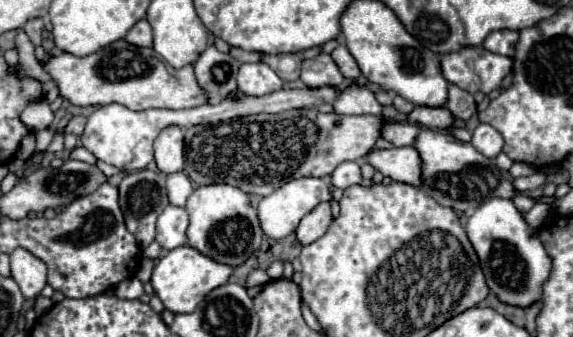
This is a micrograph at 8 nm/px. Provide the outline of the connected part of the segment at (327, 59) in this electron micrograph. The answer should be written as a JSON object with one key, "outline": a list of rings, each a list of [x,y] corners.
{"outline":[[[319,54],[311,60],[303,60],[301,82],[309,88],[319,88],[319,86],[341,86],[345,84],[345,78],[329,54]]]}

